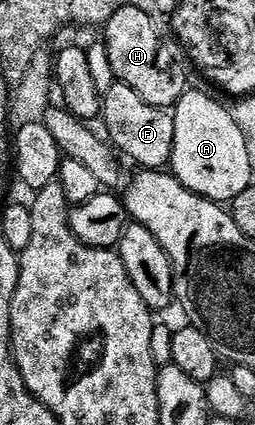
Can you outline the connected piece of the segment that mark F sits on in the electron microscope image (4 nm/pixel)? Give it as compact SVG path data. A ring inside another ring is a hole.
M116 81L106 95L102 96L100 119L101 122L106 122L105 134L109 142L127 160L130 158L132 162L139 163L137 165L139 168L147 171L161 171L169 164L174 152L176 125L173 114L167 108L148 105L148 101L144 101L144 97L136 93L136 89Z

